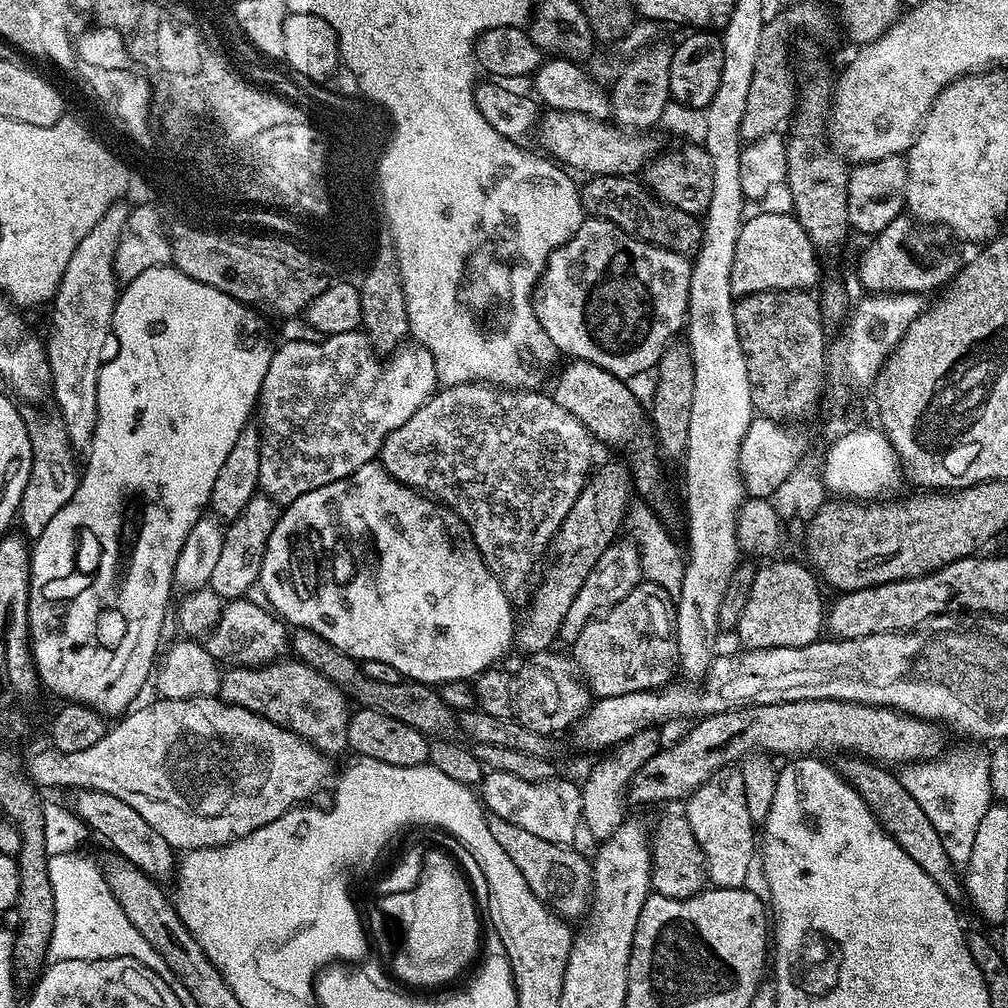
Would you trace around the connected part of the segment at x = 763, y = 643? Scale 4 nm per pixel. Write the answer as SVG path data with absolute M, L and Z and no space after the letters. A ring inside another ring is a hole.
M776 560L773 564L766 565L765 568L763 568L763 566L757 567L754 586L750 590L750 598L746 601L746 610L742 610L742 618L740 619L738 635L740 635L741 642L744 643L741 645L748 650L758 648L797 648L798 646L806 646L807 644L812 644L816 640L821 639L822 632L820 632L820 627L823 629L826 624L826 604L824 608L824 600L820 597L821 585L818 583L818 580L818 585L816 585L815 579L817 580L817 577L814 575L811 567L805 566L805 568L803 568L802 565L795 564L792 560Z

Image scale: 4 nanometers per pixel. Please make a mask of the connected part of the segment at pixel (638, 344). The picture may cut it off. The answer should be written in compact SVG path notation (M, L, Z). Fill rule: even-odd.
M585 219L580 229L575 232L566 243L555 248L544 266L542 283L538 288L538 303L536 304L536 316L540 320L542 330L550 334L550 342L554 342L557 353L568 355L568 358L594 362L594 366L602 366L610 374L621 378L636 376L639 372L650 373L657 367L660 355L664 348L677 335L676 331L683 329L688 315L688 295L690 294L690 274L692 273L692 260L685 253L671 252L668 248L659 248L657 244L648 244L645 240L638 240L629 232L624 232L616 224L609 220Z

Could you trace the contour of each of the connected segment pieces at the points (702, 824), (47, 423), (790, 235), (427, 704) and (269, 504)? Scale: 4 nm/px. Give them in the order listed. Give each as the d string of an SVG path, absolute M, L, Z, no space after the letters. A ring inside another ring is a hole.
M739 767L719 768L702 786L698 786L687 797L686 815L690 822L690 830L694 830L694 838L698 838L698 846L704 851L704 859L708 869L708 880L717 888L743 888L749 883L748 871L752 868L752 855L758 852L758 832L754 829L754 821L750 818L750 810L746 806L746 786L742 786L742 774Z
M59 415L29 417L26 426L31 440L32 462L30 478L18 505L18 516L22 518L25 535L35 540L46 530L47 523L58 514L58 510L72 500L79 484L80 466L76 464L76 450Z
M760 212L757 216L749 215L741 223L738 242L734 246L734 266L730 266L733 297L751 298L759 292L808 290L816 279L821 279L817 249L812 247L806 230L802 230L795 215L787 215Z
M307 630L293 631L290 646L300 663L310 666L318 674L334 682L334 686L338 686L338 690L342 690L349 701L355 702L359 707L378 710L390 718L398 718L398 722L414 726L414 730L429 738L452 738L457 735L457 713L448 708L433 685L415 682L391 684L388 680L375 680L374 677L364 673L365 665L361 661L338 650L338 646L326 642L326 638Z
M257 494L246 502L246 510L238 514L224 528L222 554L214 565L214 574L210 574L210 588L221 596L224 602L243 597L257 583L262 570L262 558L266 554L266 546L270 542L270 534L274 534L274 526L278 522L281 509L271 498Z

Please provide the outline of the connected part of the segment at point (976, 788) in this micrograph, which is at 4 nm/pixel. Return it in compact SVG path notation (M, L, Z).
M952 748L933 760L922 760L903 765L898 775L902 786L914 794L914 802L926 810L926 818L934 822L934 830L950 854L950 862L957 866L967 866L974 850L974 834L982 814L986 814L989 804L993 803L990 786L990 762L986 752L980 748Z

